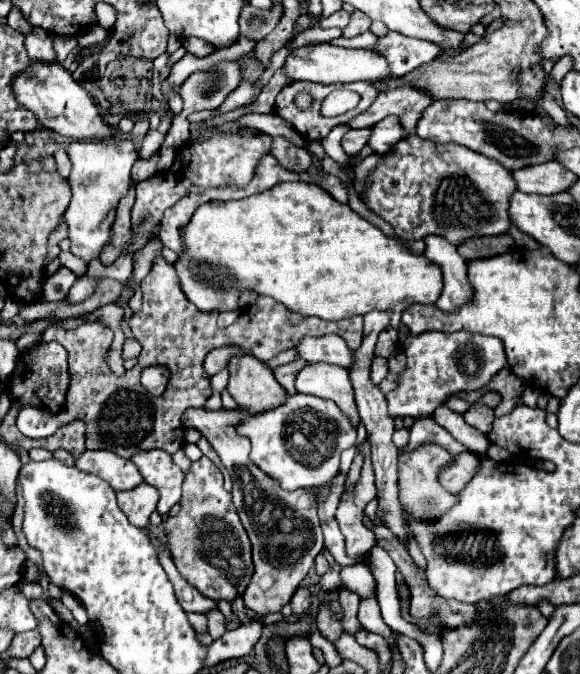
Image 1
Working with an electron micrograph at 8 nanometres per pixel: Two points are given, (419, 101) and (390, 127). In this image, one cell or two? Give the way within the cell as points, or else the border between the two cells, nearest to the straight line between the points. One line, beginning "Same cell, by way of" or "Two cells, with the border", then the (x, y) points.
Two cells, with the border (372, 128), (382, 119), (393, 115), (400, 118), (400, 123), (409, 134)

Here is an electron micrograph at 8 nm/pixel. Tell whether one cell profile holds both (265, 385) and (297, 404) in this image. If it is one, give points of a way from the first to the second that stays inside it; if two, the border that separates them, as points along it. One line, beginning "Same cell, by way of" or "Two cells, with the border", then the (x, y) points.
Two cells, with the border (248, 416), (257, 415), (261, 412), (271, 411), (273, 408), (279, 407), (281, 404), (284, 404), (289, 396)

